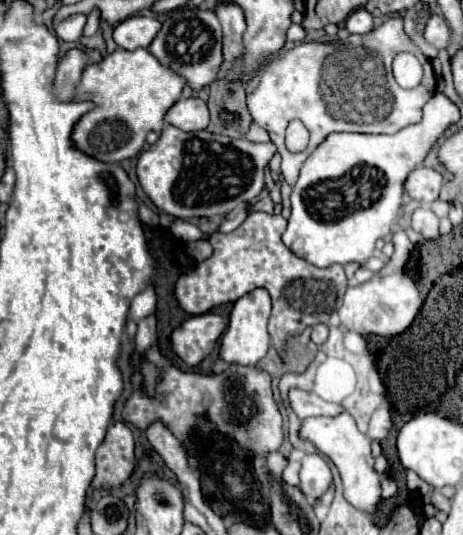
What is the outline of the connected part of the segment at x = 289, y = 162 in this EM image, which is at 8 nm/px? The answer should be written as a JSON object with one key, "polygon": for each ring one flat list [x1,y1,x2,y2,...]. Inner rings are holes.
{"polygon":[[401,16,387,18,379,28,373,28,363,36,351,34,347,40,327,44,301,42,281,56,265,62,259,76,259,86,247,96,245,102,251,118,269,132,271,142,277,146,283,158,281,174,289,186,297,182,297,174,305,158,311,156,317,144,321,144,331,132,395,134,411,124,417,124,421,120,421,110,435,94,437,84,431,62,407,38],[401,50,415,54,425,68,419,88,405,90,391,74,391,60],[293,118,299,118,311,132,309,146,297,154,285,148,285,128]]}

